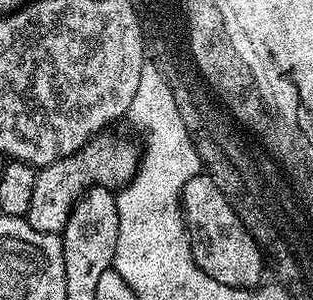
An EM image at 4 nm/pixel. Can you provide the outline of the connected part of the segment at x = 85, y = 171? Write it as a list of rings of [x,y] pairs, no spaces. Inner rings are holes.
[[[96,138],[80,151],[67,155],[56,163],[38,168],[33,185],[33,202],[30,203],[25,216],[29,225],[42,231],[62,232],[72,209],[75,208],[75,202],[87,188],[98,185],[115,189],[130,180],[137,170],[136,152],[134,155],[131,151],[123,151],[121,144],[103,138]]]

